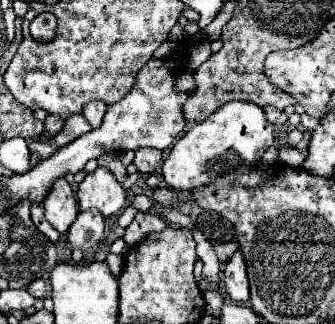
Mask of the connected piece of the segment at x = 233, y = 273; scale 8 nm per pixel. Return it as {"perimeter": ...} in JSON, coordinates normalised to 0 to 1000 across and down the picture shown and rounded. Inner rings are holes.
{"perimeter":[[[704,775],[699,793],[669,818],[669,892],[693,929],[734,935],[746,923],[734,812],[728,812],[716,775]]]}

